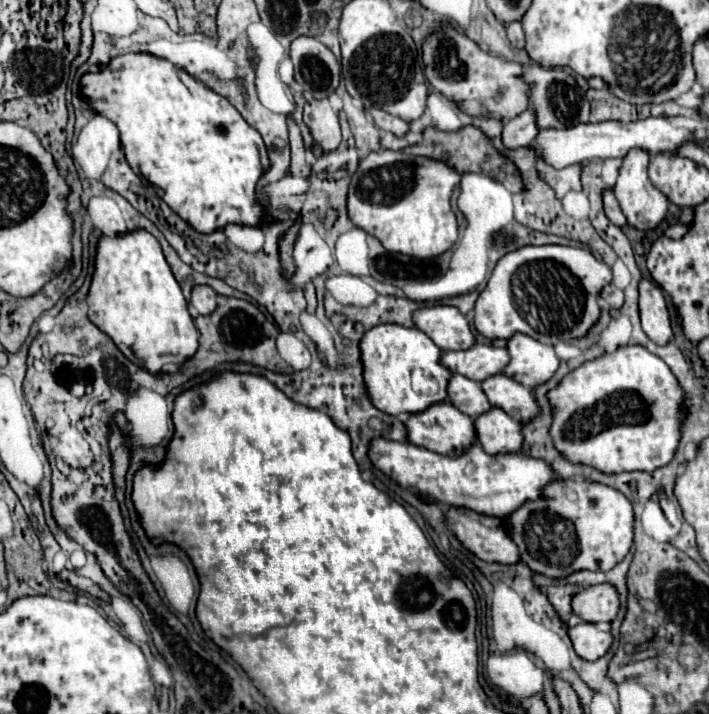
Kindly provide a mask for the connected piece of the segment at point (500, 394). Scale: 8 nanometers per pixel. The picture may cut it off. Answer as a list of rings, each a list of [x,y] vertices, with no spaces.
[[[496,374],[484,380],[482,390],[486,392],[492,406],[502,408],[506,414],[510,414],[514,420],[522,424],[526,424],[528,420],[540,414],[540,408],[536,404],[536,398],[532,396],[532,390],[524,388],[522,384],[516,384],[516,380],[504,374]]]

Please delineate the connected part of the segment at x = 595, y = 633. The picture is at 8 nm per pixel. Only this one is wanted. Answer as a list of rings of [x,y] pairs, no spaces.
[[[578,624],[568,630],[570,640],[574,644],[574,650],[584,660],[598,660],[604,656],[612,646],[612,634],[608,628],[598,624]]]

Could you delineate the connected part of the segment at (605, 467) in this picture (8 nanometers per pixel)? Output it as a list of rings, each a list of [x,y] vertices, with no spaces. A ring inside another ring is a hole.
[[[640,344],[622,346],[616,352],[584,362],[550,390],[548,398],[554,406],[554,422],[550,428],[554,446],[570,462],[588,464],[600,472],[654,472],[670,464],[682,438],[686,392],[668,364]]]

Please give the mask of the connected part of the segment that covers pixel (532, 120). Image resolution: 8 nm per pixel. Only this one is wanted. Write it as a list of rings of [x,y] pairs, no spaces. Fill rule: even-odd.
[[[526,110],[520,116],[504,122],[502,140],[508,148],[530,146],[534,142],[534,138],[538,136],[538,132],[540,132],[540,128],[536,124],[536,112]]]

